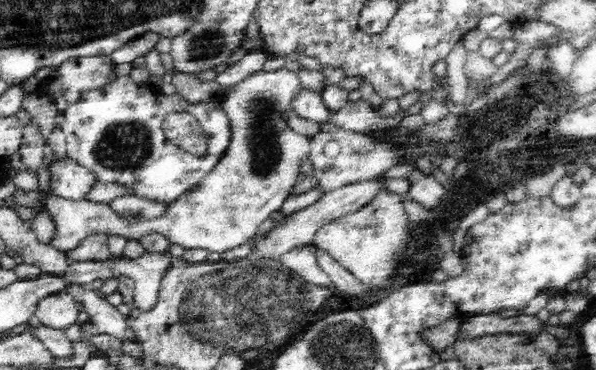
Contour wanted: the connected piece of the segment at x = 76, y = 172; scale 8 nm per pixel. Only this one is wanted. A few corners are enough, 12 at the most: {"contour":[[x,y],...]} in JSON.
{"contour":[[69,158],[50,163],[50,187],[71,201],[87,200],[96,181]]}

